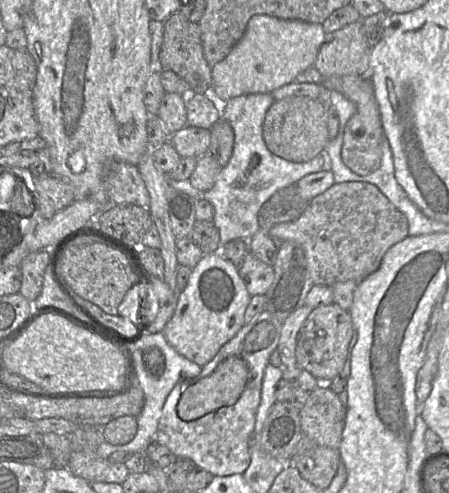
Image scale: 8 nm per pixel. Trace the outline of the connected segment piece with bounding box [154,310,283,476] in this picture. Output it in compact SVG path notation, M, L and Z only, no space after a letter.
M263 310L220 348L197 377L182 379L177 383L164 402L154 440L169 448L176 456L189 457L196 466L213 476L243 474L250 464L264 371L270 363L271 354L277 349L282 323Z

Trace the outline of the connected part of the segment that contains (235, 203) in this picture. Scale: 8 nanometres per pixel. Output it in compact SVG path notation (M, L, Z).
M270 93L248 94L228 100L222 119L226 120L233 128L234 149L230 160L227 165L222 168L217 177L216 183L210 190L204 192L194 188L189 179L181 181L169 179L171 187L188 194L196 200L202 200L205 198L213 205L215 210L213 223L219 231L220 252L221 247L230 240L235 238L249 240L260 230L257 219L258 211L263 203L278 190L289 185L295 185L297 181L308 174L331 170L331 159L325 149L320 151L314 158L304 163L287 161L268 150L263 138L263 123L266 113L275 101L276 100Z

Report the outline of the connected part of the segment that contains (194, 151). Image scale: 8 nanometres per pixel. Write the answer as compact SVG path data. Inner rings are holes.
M186 125L170 135L169 142L181 158L199 158L209 152L210 129Z

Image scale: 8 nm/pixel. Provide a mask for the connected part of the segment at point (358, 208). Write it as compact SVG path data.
M348 181L334 183L314 197L297 220L276 224L267 233L276 242L297 243L304 251L314 285L332 286L336 282L347 280L361 282L375 272L387 250L408 236L408 220L377 186L368 182Z

